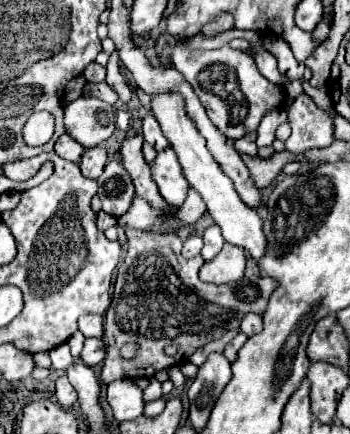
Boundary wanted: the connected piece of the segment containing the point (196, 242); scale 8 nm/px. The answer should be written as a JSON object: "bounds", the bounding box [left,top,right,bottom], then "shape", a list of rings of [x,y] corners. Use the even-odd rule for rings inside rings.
{"bounds":[182,236,204,258],"shape":[[[191,236],[186,242],[184,242],[184,248],[182,248],[182,256],[184,258],[194,258],[200,254],[200,250],[204,245],[202,237]]]}

